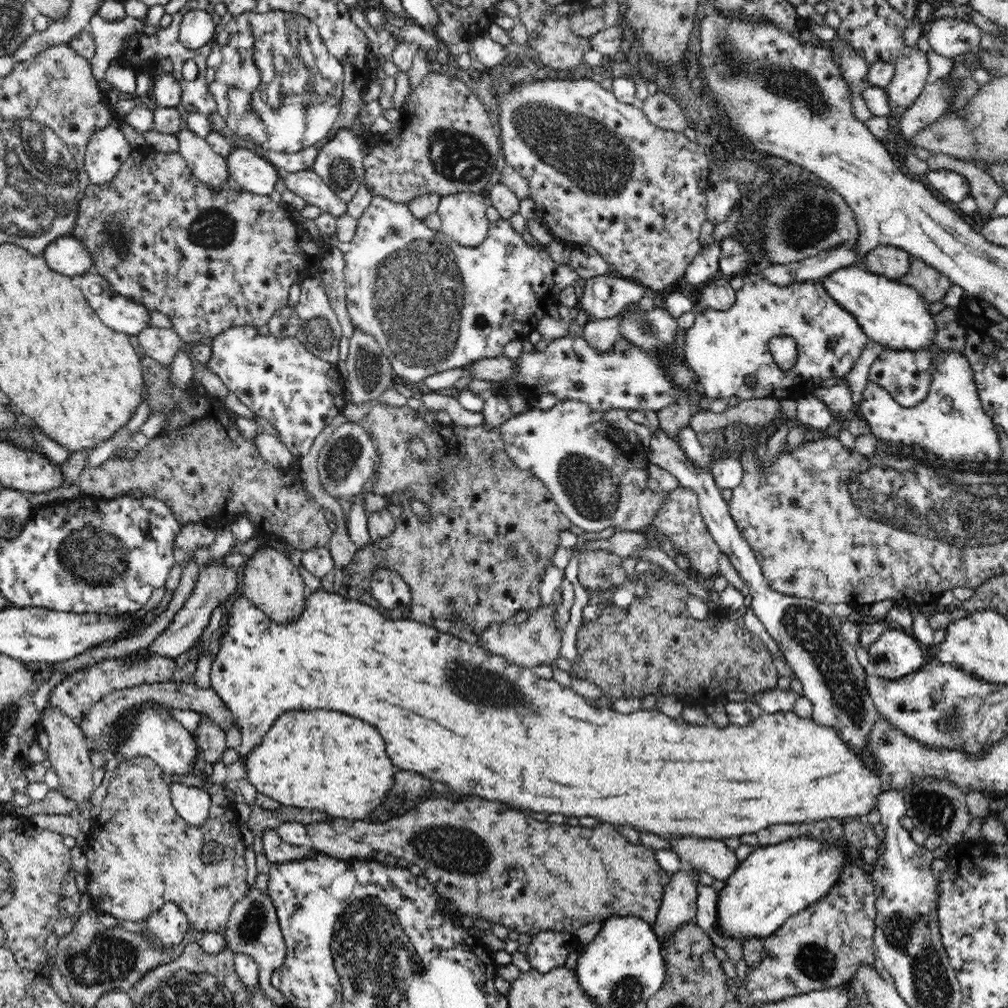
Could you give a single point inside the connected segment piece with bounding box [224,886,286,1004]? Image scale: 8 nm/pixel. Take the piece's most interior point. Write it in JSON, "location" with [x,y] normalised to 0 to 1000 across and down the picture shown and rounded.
{"location":[251,921]}

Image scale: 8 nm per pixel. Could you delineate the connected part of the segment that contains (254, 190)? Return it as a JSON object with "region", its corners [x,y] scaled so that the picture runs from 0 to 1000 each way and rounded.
{"region":[[[236,146],[226,153],[225,159],[226,170],[240,188],[258,194],[274,194],[272,185],[277,179],[278,169],[264,156],[252,149]]]}

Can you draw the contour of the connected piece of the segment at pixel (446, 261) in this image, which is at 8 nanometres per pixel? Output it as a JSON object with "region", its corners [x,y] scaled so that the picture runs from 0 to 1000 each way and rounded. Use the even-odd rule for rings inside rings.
{"region":[[[370,193],[368,201],[365,205],[363,205],[358,213],[358,215],[354,218],[354,225],[353,225],[353,233],[351,234],[351,237],[349,240],[345,241],[341,244],[343,250],[340,252],[342,264],[341,264],[341,272],[342,272],[342,281],[343,281],[343,307],[345,307],[345,312],[347,313],[347,316],[349,316],[349,321],[352,323],[353,326],[357,326],[357,328],[361,330],[365,330],[369,332],[369,334],[373,335],[373,339],[377,340],[377,344],[379,344],[379,349],[385,354],[385,357],[387,358],[387,361],[389,362],[389,367],[391,374],[399,378],[399,380],[405,382],[405,384],[409,383],[409,381],[415,381],[421,379],[421,375],[425,375],[425,373],[431,373],[430,371],[433,371],[434,369],[440,369],[440,367],[446,367],[449,365],[458,365],[462,362],[468,362],[473,357],[479,356],[479,355],[488,355],[488,354],[495,354],[496,352],[500,353],[499,351],[499,345],[504,341],[504,339],[508,337],[517,337],[522,336],[527,329],[530,329],[530,327],[533,327],[534,319],[536,319],[536,316],[539,313],[544,313],[544,308],[546,308],[546,304],[548,302],[551,302],[555,298],[556,290],[560,288],[561,286],[563,286],[565,283],[569,283],[571,281],[571,276],[573,276],[573,271],[571,271],[571,268],[565,263],[565,261],[561,262],[555,262],[552,261],[548,256],[546,255],[544,243],[542,244],[534,244],[534,246],[528,246],[528,244],[524,244],[522,240],[520,240],[519,235],[517,232],[514,232],[514,230],[510,227],[510,222],[507,219],[500,218],[498,216],[493,216],[491,220],[486,220],[485,222],[485,228],[484,228],[484,234],[482,234],[482,237],[478,242],[476,242],[476,245],[473,246],[465,246],[457,244],[456,242],[453,242],[452,240],[449,240],[442,232],[439,232],[437,229],[429,228],[428,226],[425,226],[423,222],[420,221],[419,218],[416,216],[413,216],[406,207],[406,204],[403,200],[389,200],[388,198],[385,198],[384,196],[381,196],[380,194],[373,194]],[[394,227],[396,232],[391,233],[391,228]]]}

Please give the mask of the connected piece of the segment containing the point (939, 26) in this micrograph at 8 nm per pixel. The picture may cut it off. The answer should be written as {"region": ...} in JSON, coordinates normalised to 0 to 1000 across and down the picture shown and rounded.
{"region":[[[942,17],[923,21],[918,31],[925,50],[944,59],[966,51],[975,34],[966,23]]]}

